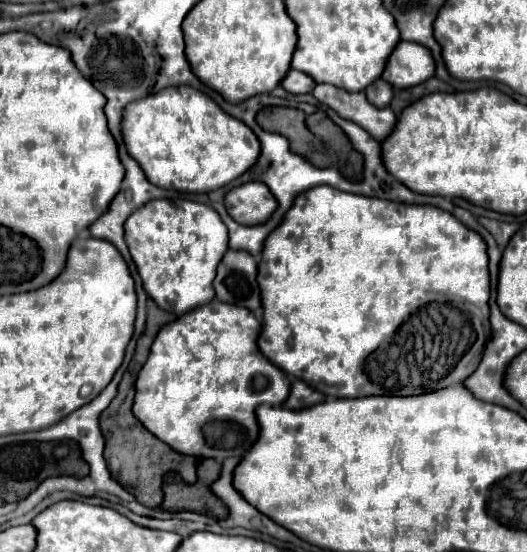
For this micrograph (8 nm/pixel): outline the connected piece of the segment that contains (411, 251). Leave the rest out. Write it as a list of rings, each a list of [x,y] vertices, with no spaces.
[[[317,185],[295,197],[291,209],[267,241],[263,243],[257,283],[261,289],[263,327],[257,339],[259,351],[281,371],[295,375],[315,391],[327,397],[369,397],[369,395],[421,395],[445,389],[451,383],[463,383],[475,371],[489,339],[489,269],[487,247],[479,233],[467,229],[451,213],[433,205],[407,205],[379,197],[343,193],[329,185]]]

